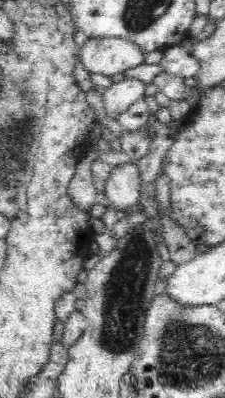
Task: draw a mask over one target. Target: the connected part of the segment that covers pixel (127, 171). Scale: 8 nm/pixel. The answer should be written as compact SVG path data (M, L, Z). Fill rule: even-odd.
M134 160L112 167L106 182L105 195L117 209L137 207L141 198L142 178Z

